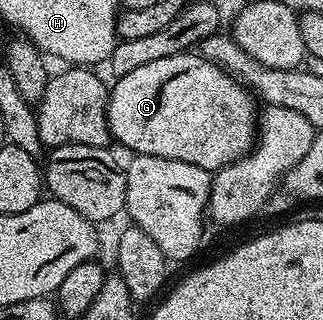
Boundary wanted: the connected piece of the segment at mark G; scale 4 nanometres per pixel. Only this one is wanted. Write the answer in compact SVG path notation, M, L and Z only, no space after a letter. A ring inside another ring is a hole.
M197 52L143 64L143 68L135 68L135 72L127 72L127 76L116 79L109 92L107 120L112 141L133 150L129 152L134 155L183 160L185 164L195 164L210 172L244 158L253 149L259 134L259 106L249 87Z

